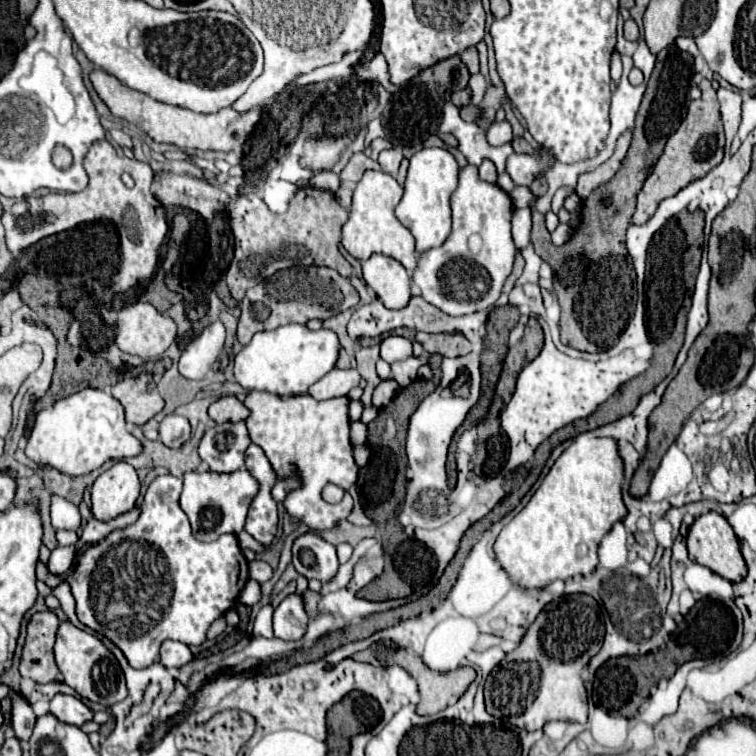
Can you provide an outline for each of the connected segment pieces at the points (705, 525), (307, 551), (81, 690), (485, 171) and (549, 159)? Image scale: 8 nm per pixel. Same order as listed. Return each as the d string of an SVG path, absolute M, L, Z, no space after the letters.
M716 511L700 515L692 523L692 527L688 531L688 553L690 553L690 559L694 563L700 563L700 565L708 567L710 571L714 571L716 575L720 575L720 577L724 577L724 579L728 579L732 583L742 581L746 577L746 573L748 573L734 529L730 527L728 519L724 515L718 515Z
M314 533L298 537L294 541L292 555L294 569L298 571L298 575L306 575L308 581L318 579L324 585L330 583L338 573L336 547Z
M64 621L64 623L60 623L60 629L58 629L54 655L56 655L56 665L58 665L60 673L64 675L64 683L70 685L80 697L100 703L104 707L110 707L110 705L126 699L128 691L126 691L122 669L120 669L116 657L104 647L104 643L98 637Z
M486 159L486 161L480 165L480 177L482 177L484 181L488 181L488 183L496 183L496 167L494 167L492 161Z
M536 149L536 155L514 153L506 161L506 173L516 185L530 185L532 179L544 173L554 163L554 157L548 151Z

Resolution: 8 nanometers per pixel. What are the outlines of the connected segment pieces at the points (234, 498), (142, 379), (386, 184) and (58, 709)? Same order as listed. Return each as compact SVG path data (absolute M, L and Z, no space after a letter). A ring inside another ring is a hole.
M238 469L230 475L218 475L210 471L190 471L184 475L184 489L180 495L180 507L188 515L194 537L198 541L214 541L224 533L240 533L244 529L248 507L258 495L258 481L248 469Z
M150 373L116 383L112 387L112 395L122 403L126 421L132 425L148 423L164 407L164 399L160 397Z
M366 171L364 177L358 181L352 197L350 217L342 227L342 245L344 249L356 257L358 261L368 259L374 253L382 253L400 261L408 273L414 271L418 263L418 253L414 247L412 233L394 217L394 207L400 203L403 186L396 183L396 179L384 171Z
M56 695L50 701L50 713L58 721L74 725L74 727L82 727L86 721L92 719L92 711L80 699L72 695Z

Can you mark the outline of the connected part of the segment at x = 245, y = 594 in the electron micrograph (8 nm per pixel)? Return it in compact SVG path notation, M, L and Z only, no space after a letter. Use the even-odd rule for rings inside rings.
M250 579L250 581L246 583L246 587L242 589L238 601L244 603L244 605L254 605L254 603L258 603L258 601L260 601L260 583L254 581L254 579Z

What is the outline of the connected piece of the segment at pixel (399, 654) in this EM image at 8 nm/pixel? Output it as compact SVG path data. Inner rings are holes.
M404 649L396 651L394 663L408 669L416 679L420 691L420 703L416 711L420 715L434 715L448 705L454 705L476 677L476 671L472 667L458 667L456 671L448 673L432 671L418 655Z

